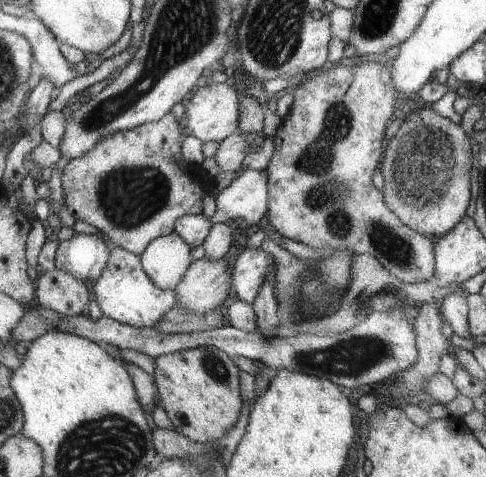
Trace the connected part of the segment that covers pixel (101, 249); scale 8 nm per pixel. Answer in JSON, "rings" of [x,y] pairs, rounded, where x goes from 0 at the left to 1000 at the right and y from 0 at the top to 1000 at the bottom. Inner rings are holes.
{"rings":[[[154,491],[150,499],[126,507],[117,528],[117,562],[158,579],[167,591],[195,595],[208,566],[216,562],[228,512],[208,503],[200,491]]]}

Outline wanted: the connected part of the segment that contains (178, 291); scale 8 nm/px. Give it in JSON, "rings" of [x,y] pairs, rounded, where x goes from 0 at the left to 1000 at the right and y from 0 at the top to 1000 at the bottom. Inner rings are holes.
{"rings":[[[463,541],[401,545],[385,562],[372,591],[360,600],[360,621],[368,625],[368,637],[360,637],[360,646],[381,646],[381,650],[401,654],[401,658],[438,654],[451,637],[475,629],[475,558],[467,553]]]}

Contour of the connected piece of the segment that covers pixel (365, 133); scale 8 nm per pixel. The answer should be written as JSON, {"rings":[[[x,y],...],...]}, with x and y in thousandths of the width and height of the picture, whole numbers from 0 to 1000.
{"rings":[[[755,122],[751,130],[743,130],[739,138],[718,138],[710,130],[702,134],[685,134],[652,155],[640,155],[632,159],[603,193],[603,222],[595,231],[595,239],[578,252],[578,264],[570,268],[566,277],[566,319],[549,344],[549,457],[558,465],[558,474],[574,486],[578,499],[595,499],[603,507],[619,507],[636,520],[648,520],[652,528],[693,528],[693,524],[722,524],[722,532],[743,532],[751,528],[755,537],[767,537],[776,541],[776,549],[796,566],[805,570],[817,587],[825,591],[842,591],[842,595],[854,595],[854,591],[874,591],[874,587],[887,587],[891,591],[891,574],[895,574],[895,512],[891,512],[891,499],[879,499],[870,491],[858,491],[850,486],[837,470],[829,470],[821,461],[821,453],[813,453],[813,444],[805,444],[805,436],[796,436],[792,428],[792,415],[784,415],[784,403],[763,386],[763,369],[767,369],[767,356],[772,348],[780,344],[784,335],[784,289],[788,289],[788,277],[792,277],[792,256],[796,247],[805,243],[809,235],[809,168],[800,168],[800,147],[792,143],[788,126],[780,122]]]}

